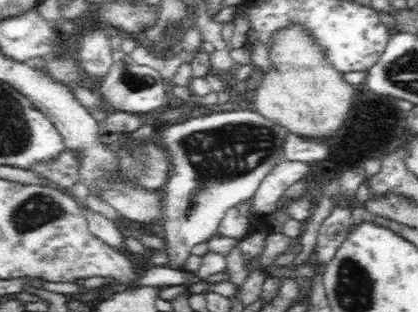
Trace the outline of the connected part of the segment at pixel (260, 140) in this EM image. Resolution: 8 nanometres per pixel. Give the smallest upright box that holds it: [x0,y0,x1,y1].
[158,108,289,274]

